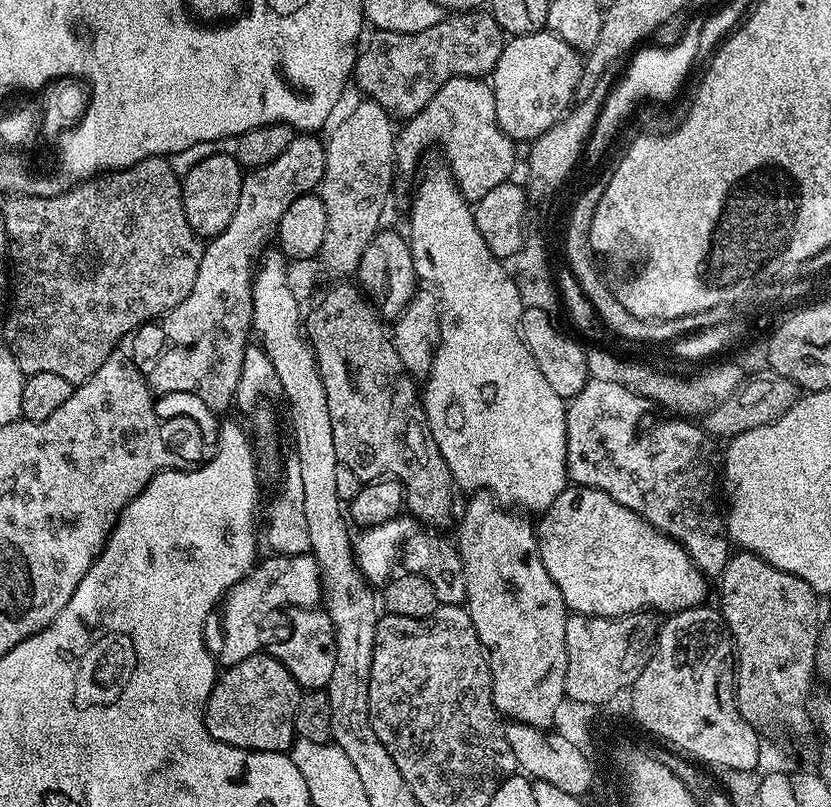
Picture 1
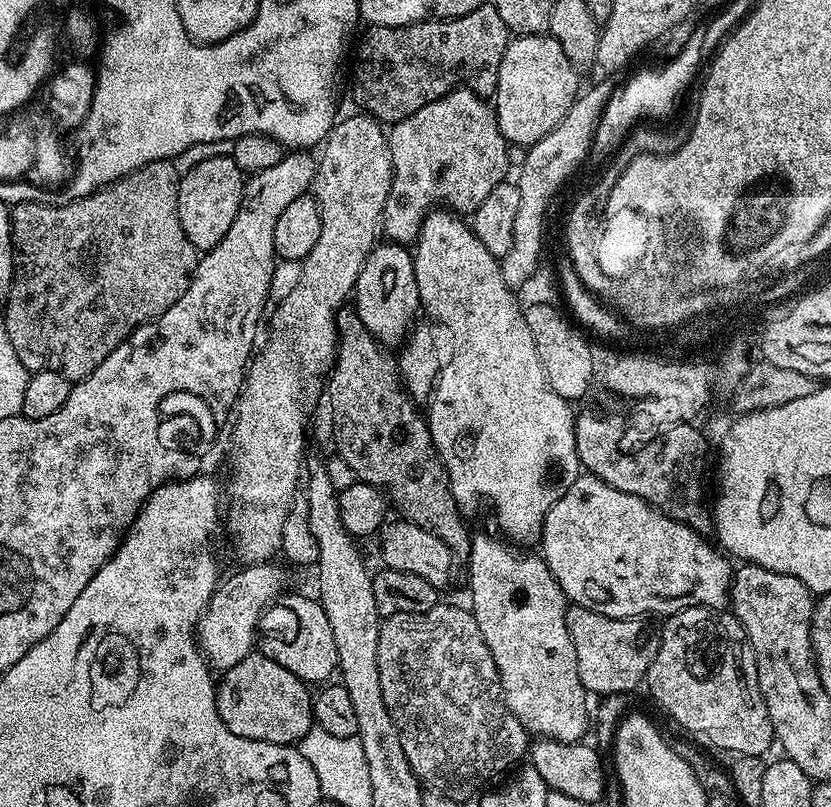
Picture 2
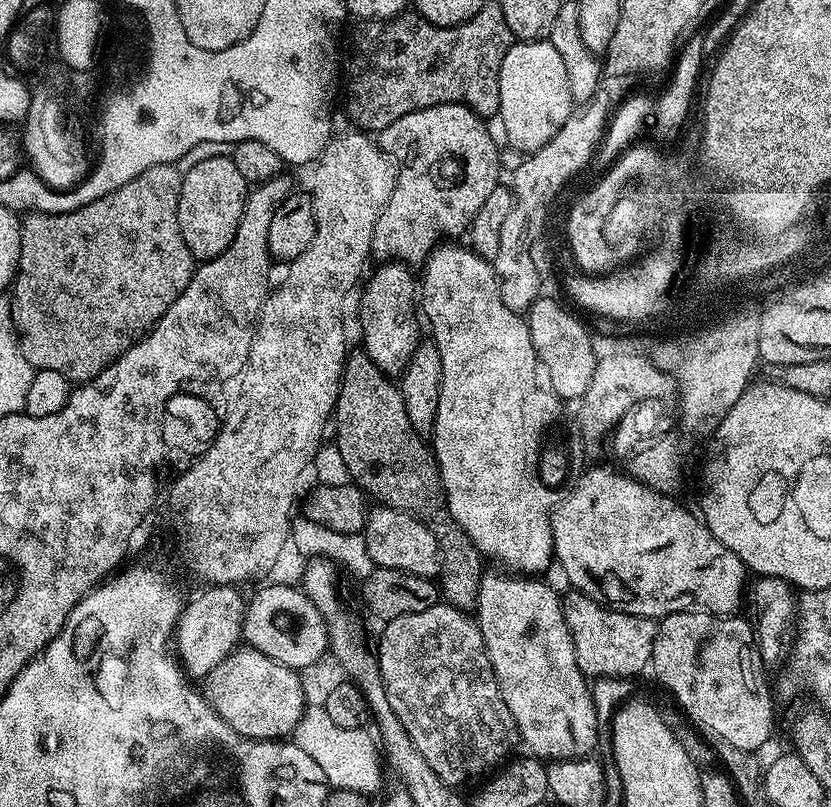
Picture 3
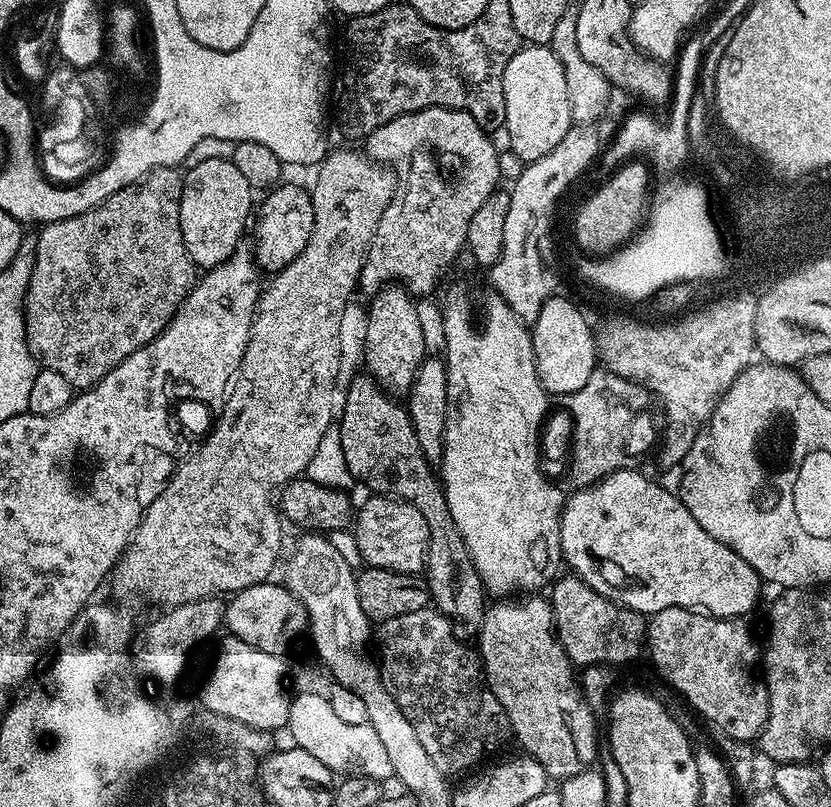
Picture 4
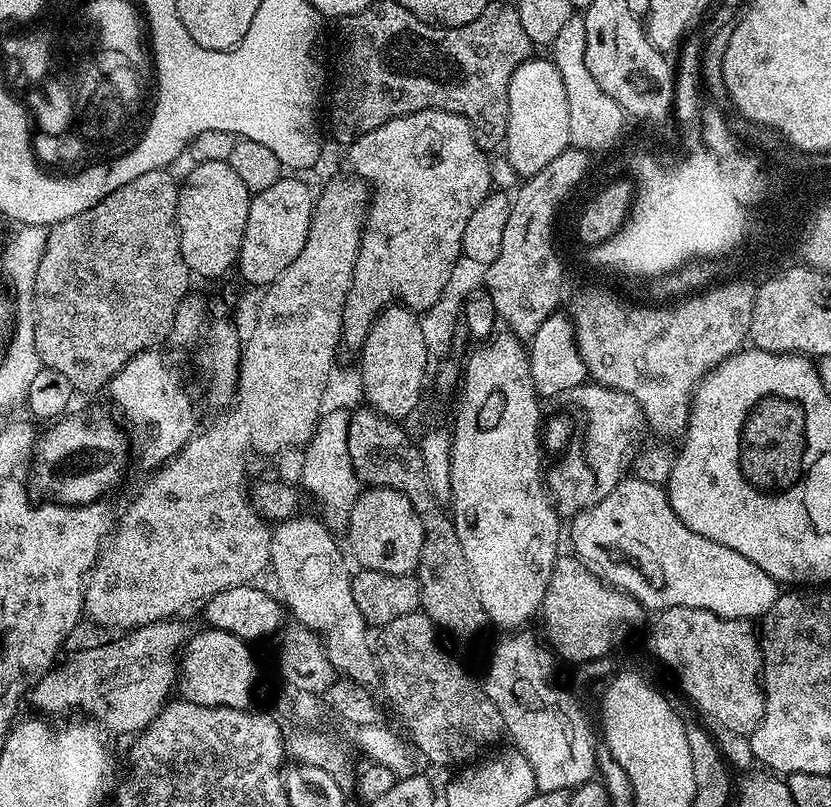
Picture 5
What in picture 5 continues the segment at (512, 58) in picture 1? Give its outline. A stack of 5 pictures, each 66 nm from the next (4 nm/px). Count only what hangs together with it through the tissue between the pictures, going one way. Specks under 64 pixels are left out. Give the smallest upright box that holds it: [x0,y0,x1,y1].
[503,58,571,178]

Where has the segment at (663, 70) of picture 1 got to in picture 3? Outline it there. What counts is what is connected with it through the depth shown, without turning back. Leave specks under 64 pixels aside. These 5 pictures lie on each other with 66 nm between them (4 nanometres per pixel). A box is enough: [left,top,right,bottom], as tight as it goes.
[598,33,704,168]

